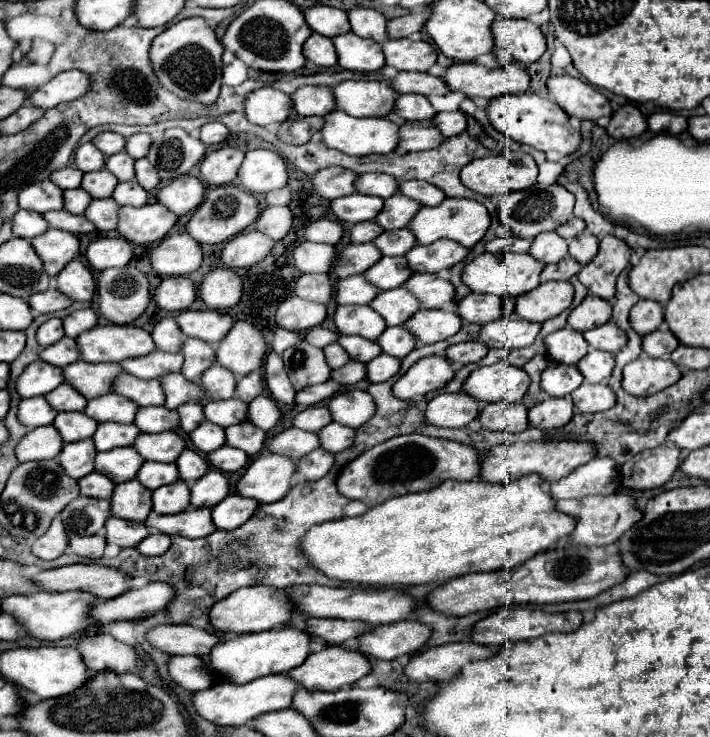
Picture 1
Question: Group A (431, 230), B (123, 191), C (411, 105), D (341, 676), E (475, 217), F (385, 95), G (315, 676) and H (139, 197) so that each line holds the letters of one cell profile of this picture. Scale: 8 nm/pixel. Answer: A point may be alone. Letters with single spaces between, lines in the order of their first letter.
A E
B H
C
D G
F

